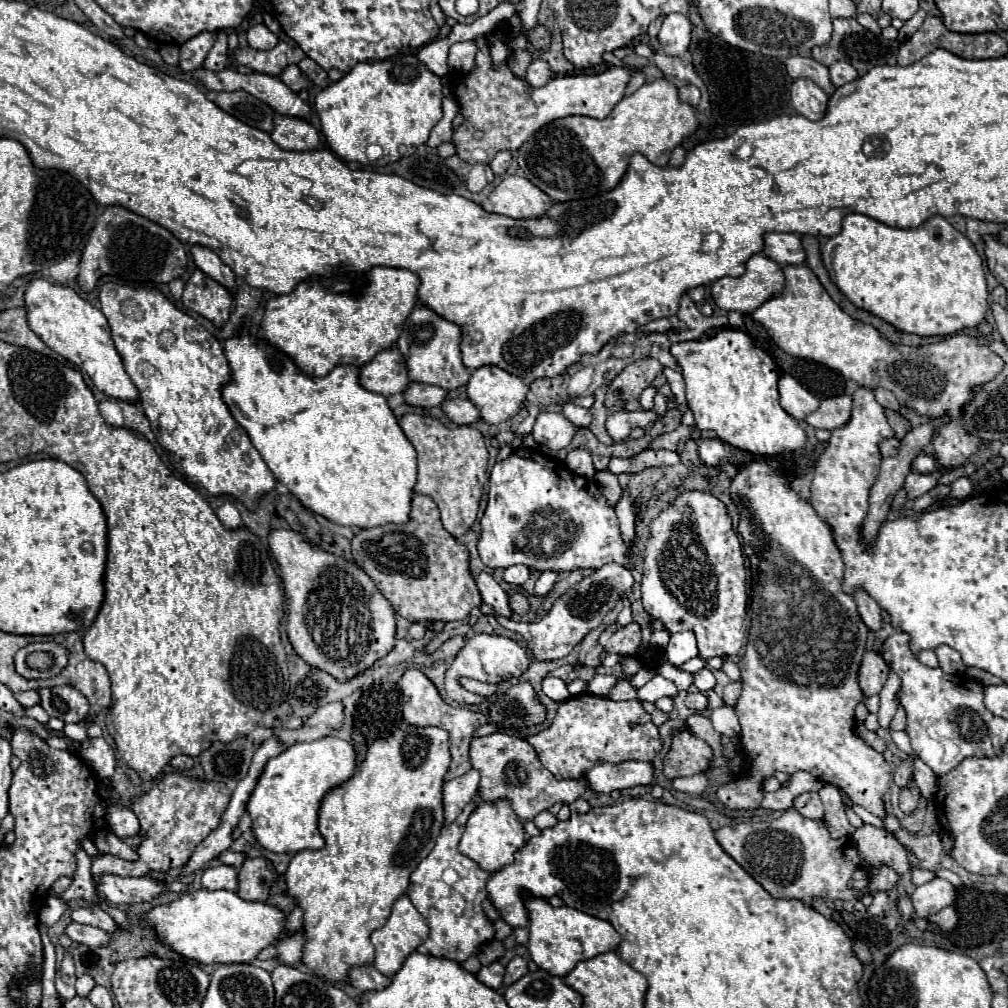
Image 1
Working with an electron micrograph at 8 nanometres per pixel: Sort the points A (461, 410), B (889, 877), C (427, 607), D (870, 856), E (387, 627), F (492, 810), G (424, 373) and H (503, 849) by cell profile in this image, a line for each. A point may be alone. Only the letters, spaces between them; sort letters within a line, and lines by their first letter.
A
B
C
D
E
F H
G

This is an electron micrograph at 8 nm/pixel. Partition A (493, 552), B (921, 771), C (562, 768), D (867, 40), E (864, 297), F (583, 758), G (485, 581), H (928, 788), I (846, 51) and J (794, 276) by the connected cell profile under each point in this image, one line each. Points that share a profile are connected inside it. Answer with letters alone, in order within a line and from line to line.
A
B H
C F
D I
E
G
J

